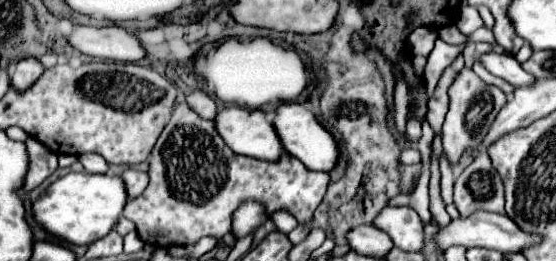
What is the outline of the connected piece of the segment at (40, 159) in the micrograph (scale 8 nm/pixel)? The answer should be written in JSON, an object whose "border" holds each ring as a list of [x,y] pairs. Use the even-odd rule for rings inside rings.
{"border":[[[27,138],[25,146],[29,152],[29,170],[27,176],[23,178],[23,192],[29,192],[57,168],[57,154],[49,152],[35,138]]]}

